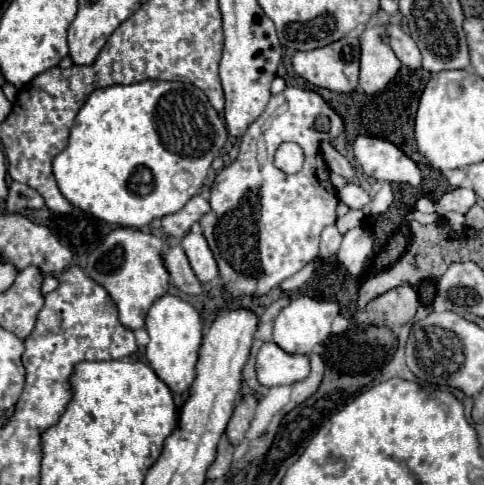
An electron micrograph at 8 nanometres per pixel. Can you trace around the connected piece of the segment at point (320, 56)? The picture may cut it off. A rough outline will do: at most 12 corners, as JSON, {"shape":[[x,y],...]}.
{"shape":[[360,42],[296,52],[292,68],[334,92],[358,88]]}

